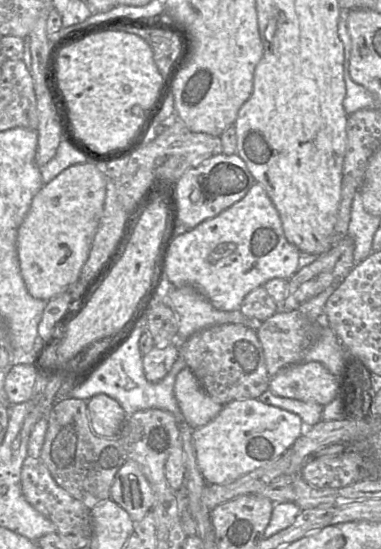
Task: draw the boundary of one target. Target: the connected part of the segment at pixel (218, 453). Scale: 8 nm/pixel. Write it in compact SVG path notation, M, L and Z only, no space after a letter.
M238 399L224 405L206 425L194 429L193 445L199 470L207 484L224 484L275 461L305 429L299 415L261 402Z

